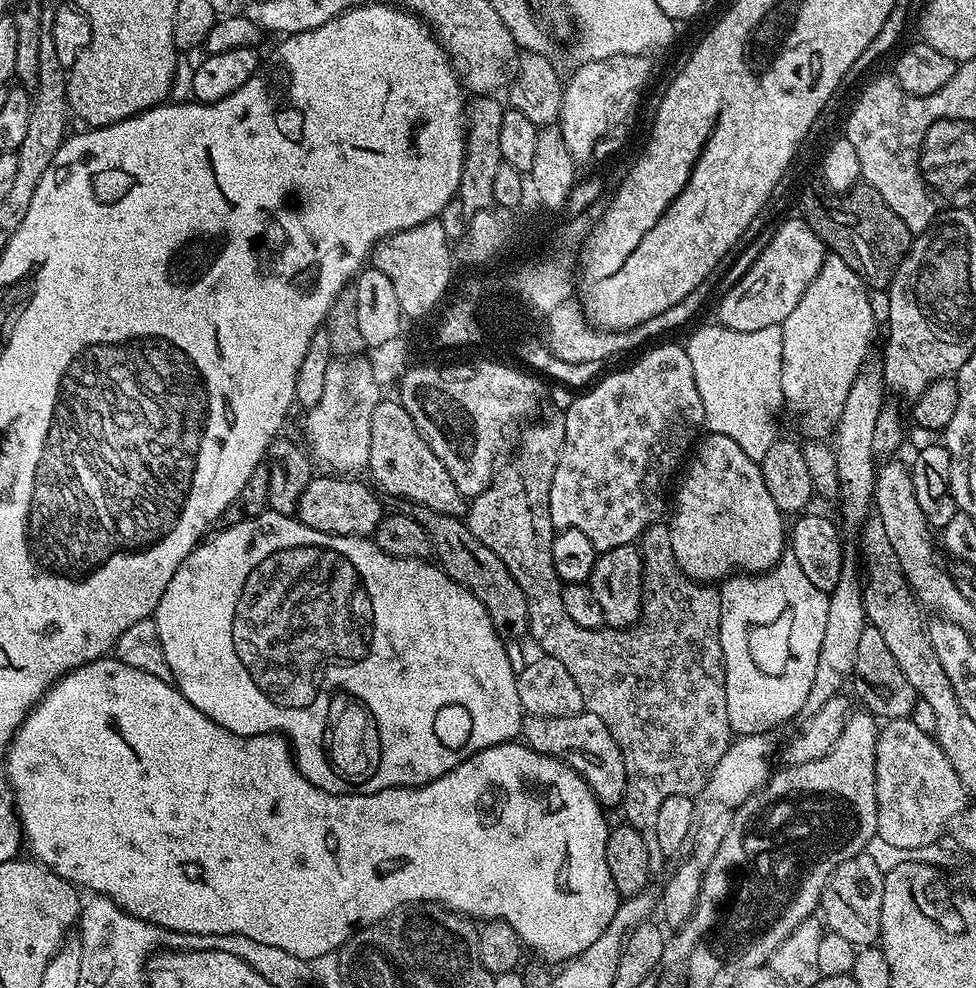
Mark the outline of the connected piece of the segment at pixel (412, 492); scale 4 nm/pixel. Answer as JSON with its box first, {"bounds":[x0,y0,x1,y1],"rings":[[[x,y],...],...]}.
{"bounds":[366,398,465,517],"rings":[[[381,398],[374,409],[366,468],[368,472],[372,471],[371,483],[381,493],[389,492],[392,496],[405,496],[406,499],[413,500],[413,505],[429,508],[438,514],[458,517],[465,515],[465,496],[460,493],[458,486],[454,486],[450,474],[446,474],[446,466],[442,466],[438,454],[434,454],[434,450],[430,450],[422,434],[418,434],[410,414],[406,414],[399,399]]]}

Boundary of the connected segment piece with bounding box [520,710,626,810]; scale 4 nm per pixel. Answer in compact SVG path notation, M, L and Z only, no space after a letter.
M590 711L579 712L562 718L525 715L520 721L523 743L538 754L553 756L567 764L590 786L596 800L605 809L623 805L626 790L626 766L618 750L618 742L606 730L606 722Z

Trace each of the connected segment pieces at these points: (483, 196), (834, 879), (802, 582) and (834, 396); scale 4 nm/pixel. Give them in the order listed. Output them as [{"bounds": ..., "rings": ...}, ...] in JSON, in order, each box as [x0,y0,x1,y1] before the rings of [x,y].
[{"bounds":[457,96,505,218],"rings":[[[494,96],[475,97],[466,108],[466,129],[464,143],[464,158],[462,178],[459,179],[457,197],[462,202],[463,216],[470,218],[484,209],[489,209],[495,203],[494,179],[498,174],[498,166],[503,163],[499,131],[502,130],[502,118],[505,107]]]},{"bounds":[819,851,885,948],"rings":[[[871,851],[859,852],[854,858],[846,858],[826,882],[820,895],[819,915],[827,931],[839,934],[855,948],[871,947],[880,938],[882,926],[882,890],[885,869],[871,856]]]},{"bounds":[718,554,829,736],"rings":[[[785,554],[785,555],[783,555],[783,556],[781,556],[781,557],[780,557],[780,561],[778,561],[778,563],[777,563],[777,564],[775,564],[775,565],[774,565],[774,567],[772,567],[772,568],[771,568],[771,569],[770,569],[770,570],[769,570],[769,572],[762,572],[762,573],[759,573],[759,574],[733,574],[733,575],[731,575],[731,576],[729,576],[729,577],[727,577],[727,579],[725,579],[725,580],[724,580],[724,581],[723,581],[723,583],[721,583],[721,584],[720,584],[720,585],[719,585],[719,588],[718,588],[718,591],[719,591],[719,594],[720,594],[720,641],[721,641],[721,642],[722,642],[722,654],[723,654],[723,655],[724,655],[724,673],[725,673],[725,674],[726,674],[726,710],[727,710],[727,711],[728,711],[728,725],[730,725],[730,726],[731,726],[731,727],[732,727],[732,731],[733,731],[733,733],[736,733],[736,734],[739,734],[739,735],[740,735],[740,736],[754,736],[754,735],[757,735],[757,733],[759,733],[759,732],[760,732],[760,731],[761,731],[761,730],[768,730],[768,729],[764,729],[764,728],[772,728],[772,727],[774,727],[774,726],[775,726],[775,724],[780,724],[780,723],[782,723],[782,722],[783,722],[783,720],[788,720],[788,719],[790,719],[790,718],[791,718],[791,716],[792,716],[792,715],[794,715],[794,714],[795,714],[795,712],[797,712],[797,714],[800,714],[800,713],[803,713],[803,711],[804,711],[804,703],[805,703],[805,702],[806,702],[806,694],[810,694],[810,685],[811,685],[811,684],[813,684],[813,683],[814,683],[814,670],[818,670],[818,650],[822,650],[822,637],[823,637],[823,634],[824,634],[824,632],[825,632],[825,630],[826,630],[826,618],[827,618],[827,617],[828,617],[828,598],[829,598],[829,593],[826,593],[826,592],[823,592],[823,591],[822,591],[822,590],[818,590],[818,586],[813,586],[813,585],[812,585],[812,583],[811,583],[811,582],[810,582],[810,578],[806,578],[806,574],[802,574],[802,566],[798,566],[798,562],[797,562],[797,561],[796,561],[796,559],[794,559],[794,557],[793,557],[793,556],[791,556],[791,555],[790,555],[790,554]]]},{"bounds":[780,254,876,442],"rings":[[[835,254],[825,259],[822,270],[810,282],[806,294],[794,306],[790,318],[786,318],[780,325],[782,338],[782,394],[787,411],[797,412],[800,415],[800,428],[808,435],[812,442],[820,442],[824,435],[835,429],[840,420],[842,408],[850,394],[850,386],[858,378],[858,374],[865,367],[864,359],[872,348],[872,335],[876,332],[876,316],[872,313],[872,300],[869,289],[863,279],[842,258]]]}]

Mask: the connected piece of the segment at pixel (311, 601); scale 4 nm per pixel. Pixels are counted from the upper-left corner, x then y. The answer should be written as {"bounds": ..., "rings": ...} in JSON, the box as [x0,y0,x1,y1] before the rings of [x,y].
{"bounds":[154,510,464,796],"rings":[[[266,510],[261,516],[255,516],[255,518],[246,522],[238,522],[234,526],[217,531],[217,533],[213,540],[208,538],[197,544],[192,549],[192,553],[178,566],[174,578],[170,578],[170,582],[166,586],[166,590],[162,594],[154,613],[162,654],[166,658],[166,666],[170,666],[172,671],[172,680],[176,691],[184,695],[186,702],[190,702],[190,706],[198,706],[198,710],[202,710],[202,714],[206,714],[206,718],[218,722],[218,726],[222,726],[234,734],[239,736],[279,734],[285,737],[292,749],[292,755],[296,761],[296,769],[314,786],[318,786],[327,792],[335,792],[338,796],[352,796],[355,792],[363,796],[369,796],[387,788],[417,788],[420,784],[434,782],[434,778],[438,778],[438,762],[432,758],[432,728],[434,728],[436,718],[440,716],[438,702],[442,700],[444,688],[440,688],[440,680],[424,680],[424,672],[432,672],[432,656],[424,656],[424,648],[432,648],[432,640],[424,640],[424,632],[432,632],[432,624],[444,624],[442,618],[446,618],[448,614],[452,614],[454,610],[458,610],[464,604],[460,600],[463,586],[451,580],[444,573],[443,568],[429,562],[427,559],[413,558],[407,560],[401,556],[391,556],[378,547],[375,539],[362,536],[337,536],[334,533],[319,532],[311,529],[310,526],[300,523],[296,516],[283,516],[271,510]]]}

